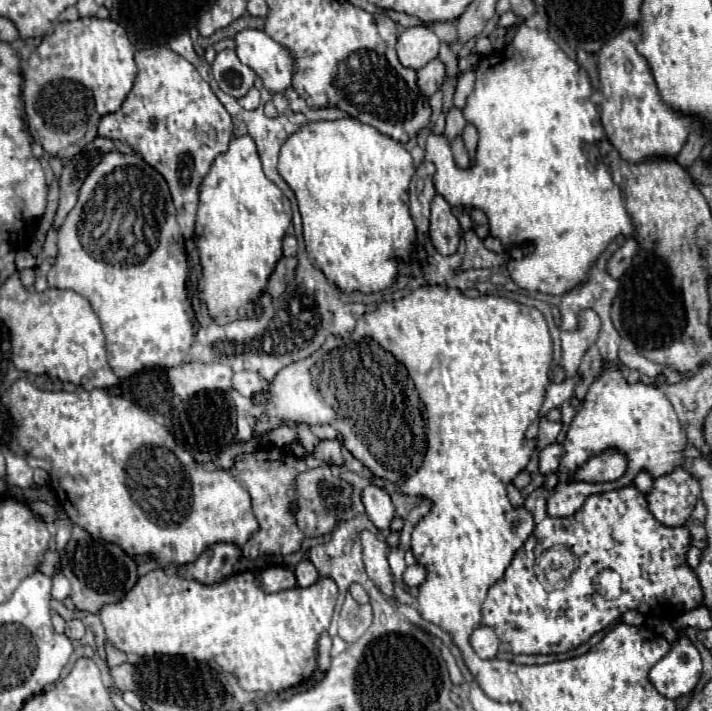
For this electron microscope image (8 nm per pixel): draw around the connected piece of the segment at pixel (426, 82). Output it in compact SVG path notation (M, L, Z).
M433 59L423 69L417 71L417 83L425 97L431 97L443 85L443 79L445 79L445 63L441 59Z

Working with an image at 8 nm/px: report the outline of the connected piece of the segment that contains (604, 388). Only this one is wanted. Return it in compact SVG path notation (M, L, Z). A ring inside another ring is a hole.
M617 367L617 369L605 369L599 375L599 379L591 383L587 397L581 405L581 411L575 415L575 419L569 425L563 447L565 447L565 457L561 459L561 465L557 469L559 483L547 501L549 517L569 517L583 507L589 495L627 487L641 471L649 471L653 479L671 473L673 469L683 465L683 451L687 447L687 437L685 433L681 433L676 413L669 399L663 395L663 391L645 383L629 385L621 373L621 367ZM609 447L617 447L629 457L629 469L621 479L613 483L569 481L569 475L575 469L579 469L589 457Z

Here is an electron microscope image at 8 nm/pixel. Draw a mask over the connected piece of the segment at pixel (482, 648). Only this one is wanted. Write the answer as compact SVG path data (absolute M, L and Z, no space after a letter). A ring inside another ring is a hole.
M479 625L471 635L471 645L481 659L493 659L499 649L499 639L493 629Z

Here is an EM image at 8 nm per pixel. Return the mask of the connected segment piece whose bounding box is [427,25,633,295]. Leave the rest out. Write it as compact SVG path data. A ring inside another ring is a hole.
M527 25L519 27L513 43L505 51L483 57L475 75L473 93L463 107L463 117L473 123L479 133L475 165L465 171L459 169L453 163L445 137L429 135L427 161L437 167L435 189L449 205L481 209L489 217L491 235L497 237L505 249L519 247L525 241L533 243L533 253L519 261L519 277L513 277L517 285L525 285L527 291L565 295L589 281L593 263L611 241L619 235L633 235L633 221L611 173L581 171L581 137L589 137L583 135L587 133L585 127L593 127L593 123L599 121L599 109L589 99L593 91L589 75L571 61L547 33Z

